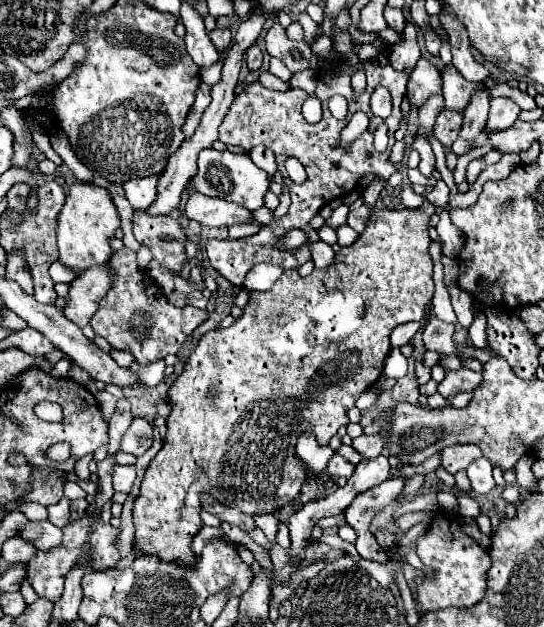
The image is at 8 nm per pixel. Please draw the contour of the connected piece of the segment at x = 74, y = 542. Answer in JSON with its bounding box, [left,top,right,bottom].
[27,515,121,601]

